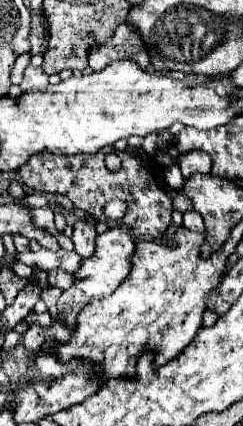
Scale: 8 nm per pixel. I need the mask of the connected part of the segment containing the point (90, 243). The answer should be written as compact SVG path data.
M82 220L78 224L74 224L74 234L72 234L72 242L74 242L74 252L80 254L82 258L88 258L94 254L94 240L96 240L96 228L94 228L94 220Z

